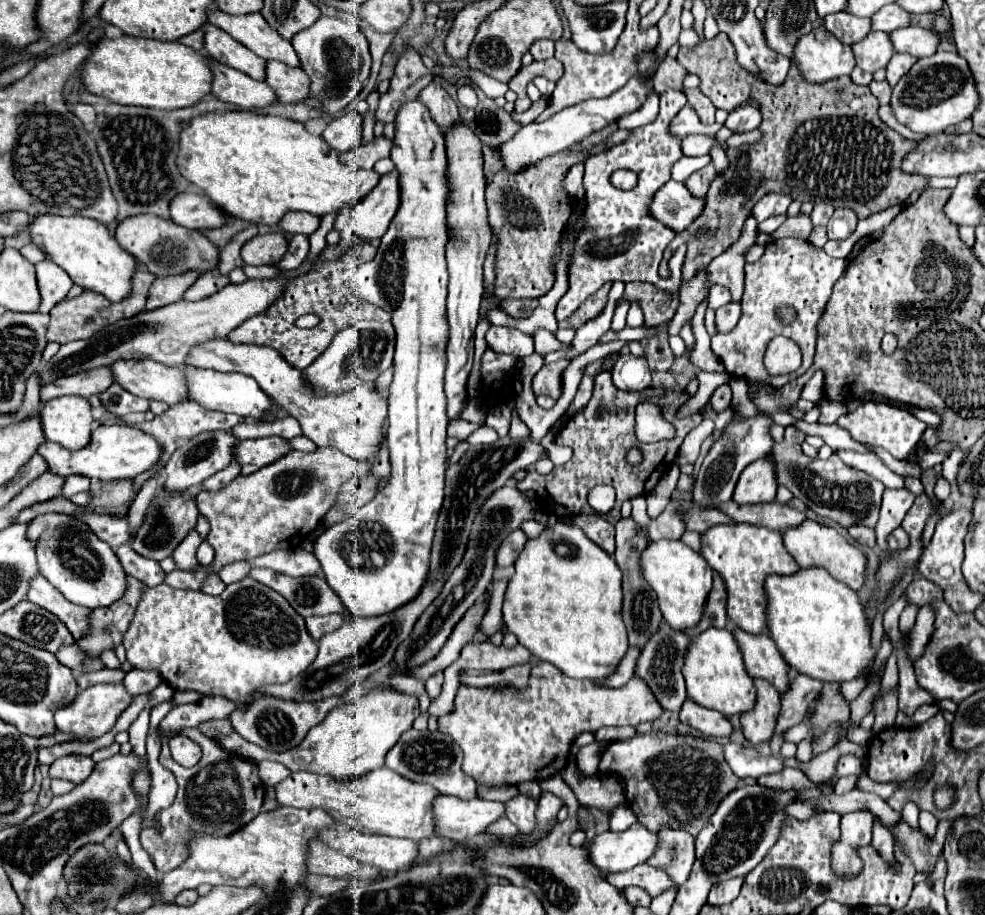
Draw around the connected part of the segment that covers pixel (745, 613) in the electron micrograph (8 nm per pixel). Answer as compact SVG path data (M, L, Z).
M726 524L712 528L702 536L702 552L706 562L724 578L728 588L728 616L732 624L748 634L768 632L766 608L768 598L764 592L764 580L770 574L790 576L800 570L796 560L790 556L782 542L782 534L776 530L766 530L748 524Z

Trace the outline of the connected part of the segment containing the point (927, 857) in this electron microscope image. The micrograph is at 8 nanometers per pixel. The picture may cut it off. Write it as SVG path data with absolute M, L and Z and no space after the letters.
M940 820L934 840L924 840L924 834L920 830L912 830L906 822L900 822L896 828L892 828L892 834L894 838L900 838L904 842L904 850L908 852L910 862L916 868L932 874L938 854L942 852L942 844L950 832L950 826L952 826L950 820Z

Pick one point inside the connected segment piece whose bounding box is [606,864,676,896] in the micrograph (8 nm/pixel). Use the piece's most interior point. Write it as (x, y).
(655, 881)

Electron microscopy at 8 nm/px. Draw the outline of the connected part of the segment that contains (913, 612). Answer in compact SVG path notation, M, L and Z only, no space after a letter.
M909 605L903 610L899 618L899 629L902 636L914 625L918 610L919 608L915 605Z

